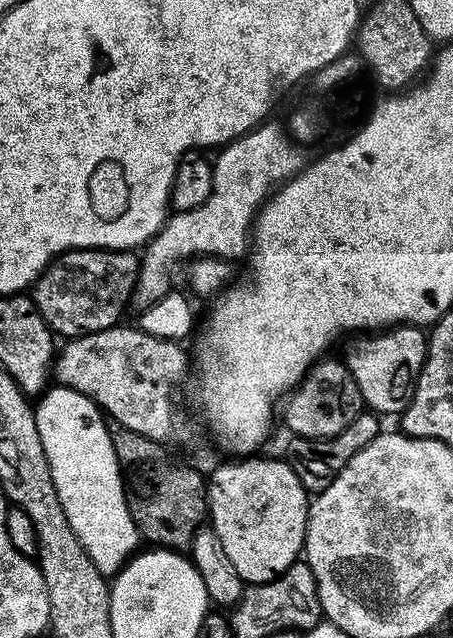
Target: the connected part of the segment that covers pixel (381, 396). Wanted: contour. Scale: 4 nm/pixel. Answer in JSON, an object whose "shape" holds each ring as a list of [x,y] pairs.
{"shape":[[[403,324],[358,336],[346,350],[344,361],[360,388],[362,401],[373,413],[401,415],[412,400],[414,386],[426,364],[428,334],[421,326]]]}

